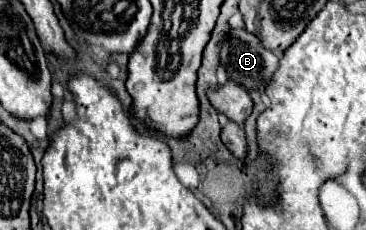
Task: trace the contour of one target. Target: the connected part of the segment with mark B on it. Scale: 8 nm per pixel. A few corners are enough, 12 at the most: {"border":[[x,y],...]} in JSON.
{"border":[[247,29],[219,41],[219,63],[247,91],[261,91],[279,55]]}

